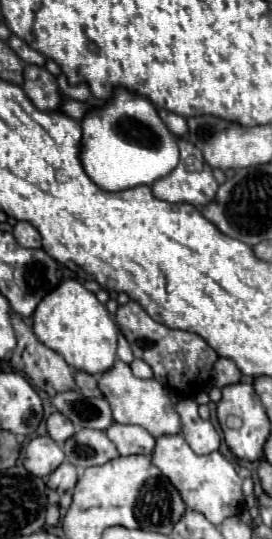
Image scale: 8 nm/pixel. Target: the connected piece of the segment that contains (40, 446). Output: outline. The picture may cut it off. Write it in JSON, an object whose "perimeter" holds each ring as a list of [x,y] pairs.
{"perimeter":[[[37,436],[27,444],[23,464],[33,476],[45,478],[55,468],[59,468],[63,460],[65,460],[65,454],[55,440],[51,440],[49,436]]]}

